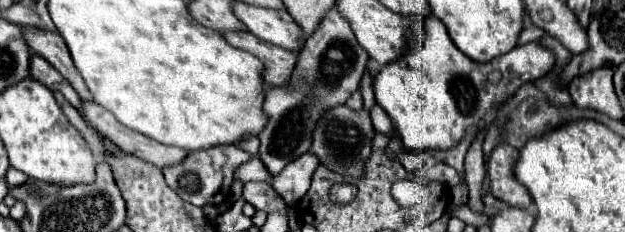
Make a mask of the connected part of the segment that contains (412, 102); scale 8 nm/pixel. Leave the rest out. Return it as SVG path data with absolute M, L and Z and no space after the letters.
M409 16L409 20L415 36L405 54L383 66L373 80L377 104L393 120L407 150L425 152L431 148L447 150L455 146L463 138L465 128L477 124L485 112L497 110L521 84L541 78L555 66L553 52L537 42L517 46L511 52L493 58L493 62L469 62L469 58L465 58L451 42L447 28L439 18Z

